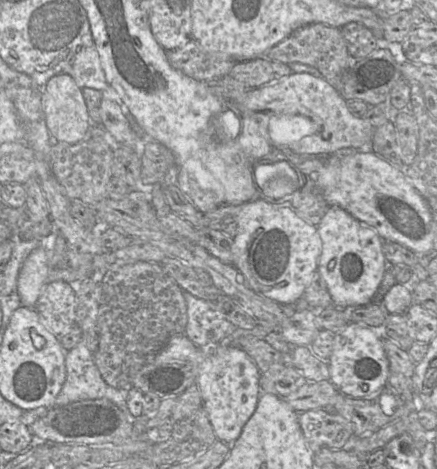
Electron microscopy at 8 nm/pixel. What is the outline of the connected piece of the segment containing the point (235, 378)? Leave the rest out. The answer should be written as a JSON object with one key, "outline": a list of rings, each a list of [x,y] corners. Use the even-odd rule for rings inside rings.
{"outline":[[[184,333],[170,338],[153,359],[155,364],[174,361],[194,366],[195,383],[217,439],[226,444],[233,444],[254,413],[262,392],[259,386],[261,372],[256,364],[240,347],[219,345],[214,352],[204,353]]]}

